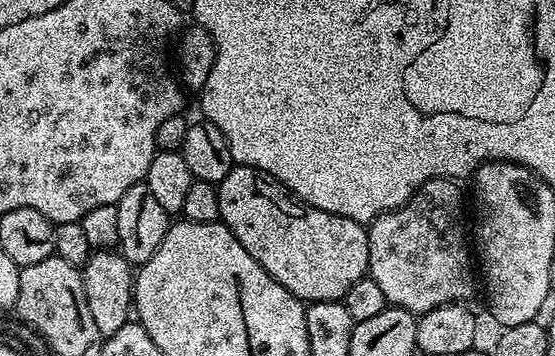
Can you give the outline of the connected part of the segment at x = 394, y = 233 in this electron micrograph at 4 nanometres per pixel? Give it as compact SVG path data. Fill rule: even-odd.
M454 179L430 180L418 188L400 208L383 212L367 228L369 238L369 262L367 271L381 286L388 305L404 308L416 314L433 310L442 304L458 304L470 301L475 292L477 276L471 273L473 256L463 245L463 196Z

